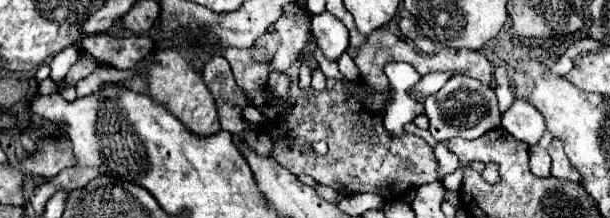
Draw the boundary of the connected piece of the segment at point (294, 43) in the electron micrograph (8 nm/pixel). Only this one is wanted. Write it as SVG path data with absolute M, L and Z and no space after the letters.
M281 17L273 27L281 37L281 45L273 57L273 69L287 71L293 65L293 61L301 55L301 49L305 47L305 39L309 33L309 19Z

